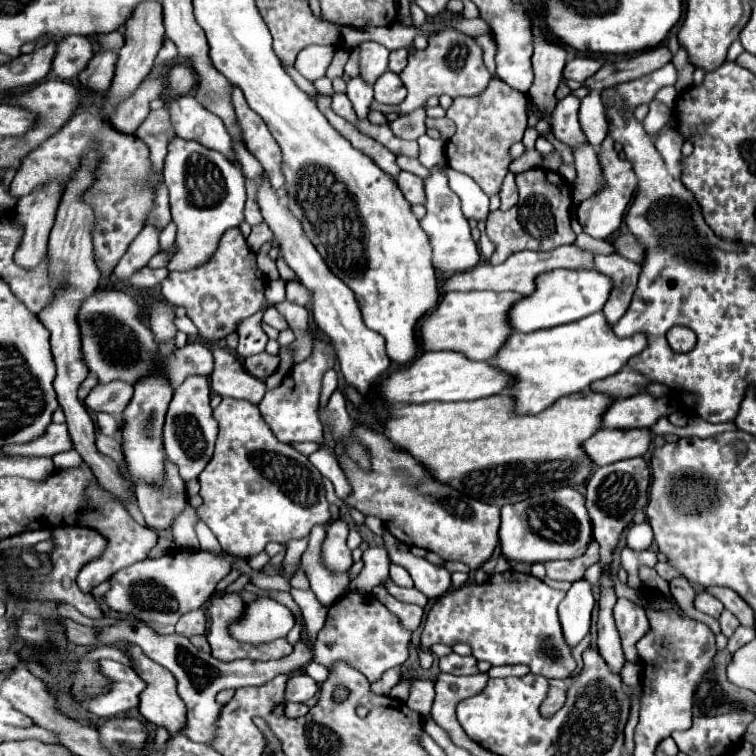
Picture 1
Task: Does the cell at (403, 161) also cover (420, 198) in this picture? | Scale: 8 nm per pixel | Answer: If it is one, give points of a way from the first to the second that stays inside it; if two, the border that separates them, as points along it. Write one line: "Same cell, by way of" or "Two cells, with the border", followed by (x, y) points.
Two cells, with the border (401, 171), (411, 172), (413, 175), (419, 176), (421, 179), (424, 180)

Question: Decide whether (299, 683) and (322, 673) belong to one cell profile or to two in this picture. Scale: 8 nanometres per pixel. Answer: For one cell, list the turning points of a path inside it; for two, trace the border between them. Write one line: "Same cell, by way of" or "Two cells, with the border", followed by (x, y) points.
Two cells, with the border (304, 672), (308, 676), (310, 676), (310, 678), (313, 678), (319, 685)

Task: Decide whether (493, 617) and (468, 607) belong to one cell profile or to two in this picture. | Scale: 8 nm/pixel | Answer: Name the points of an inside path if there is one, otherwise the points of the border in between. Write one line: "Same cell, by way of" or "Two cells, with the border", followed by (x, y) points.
Same cell, by way of (480, 617)

